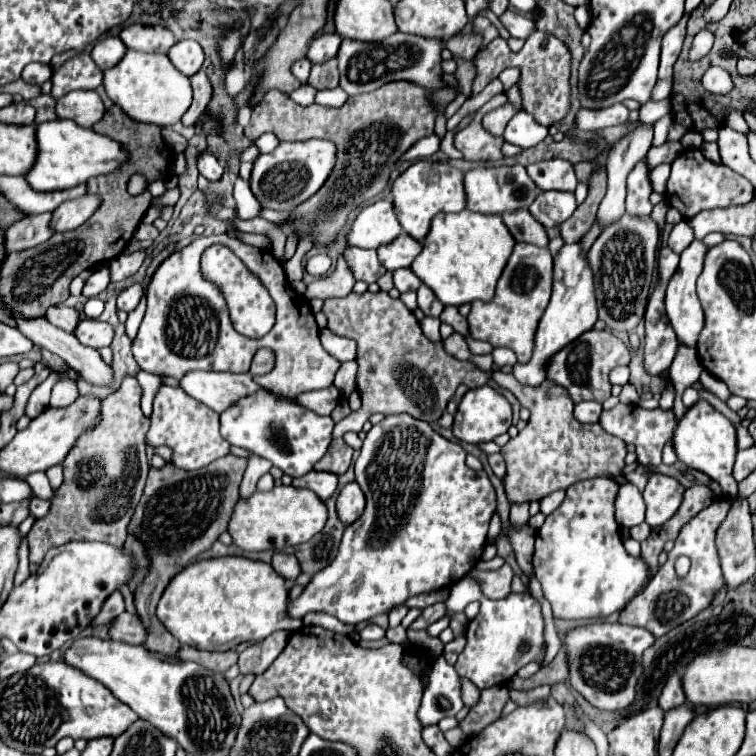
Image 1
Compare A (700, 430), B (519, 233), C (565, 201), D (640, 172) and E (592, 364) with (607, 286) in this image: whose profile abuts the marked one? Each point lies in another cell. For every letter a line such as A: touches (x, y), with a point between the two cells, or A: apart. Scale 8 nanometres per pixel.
A: apart
B: apart
C: apart
D: touches (637, 215)
E: touches (612, 332)

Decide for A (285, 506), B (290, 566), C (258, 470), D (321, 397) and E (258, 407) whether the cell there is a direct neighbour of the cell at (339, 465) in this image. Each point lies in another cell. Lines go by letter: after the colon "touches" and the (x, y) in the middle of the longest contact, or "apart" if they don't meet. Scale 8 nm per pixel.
A: apart
B: apart
C: apart
D: apart
E: touches (324, 454)

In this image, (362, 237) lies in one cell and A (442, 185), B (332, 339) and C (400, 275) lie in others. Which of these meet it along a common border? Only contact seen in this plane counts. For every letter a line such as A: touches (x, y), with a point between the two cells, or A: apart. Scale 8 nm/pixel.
A: touches (396, 216)
B: apart
C: apart

